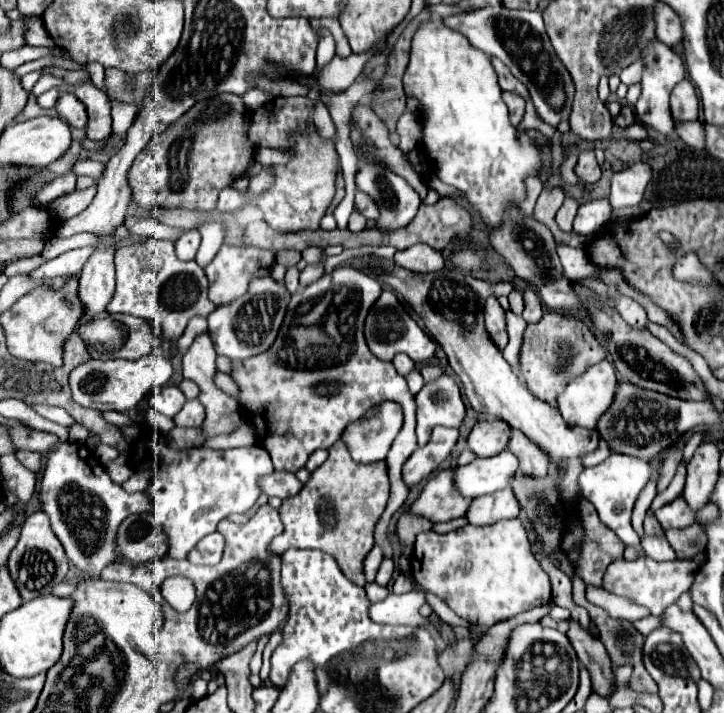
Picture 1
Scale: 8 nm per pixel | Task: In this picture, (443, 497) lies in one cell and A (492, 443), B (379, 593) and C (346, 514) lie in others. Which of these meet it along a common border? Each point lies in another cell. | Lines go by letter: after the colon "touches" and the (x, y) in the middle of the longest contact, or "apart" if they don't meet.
A: apart
B: apart
C: apart

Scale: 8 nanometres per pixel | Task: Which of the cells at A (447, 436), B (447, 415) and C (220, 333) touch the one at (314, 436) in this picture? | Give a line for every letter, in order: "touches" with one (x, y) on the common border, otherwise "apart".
A: touches (407, 459)
B: touches (416, 421)
C: touches (275, 339)

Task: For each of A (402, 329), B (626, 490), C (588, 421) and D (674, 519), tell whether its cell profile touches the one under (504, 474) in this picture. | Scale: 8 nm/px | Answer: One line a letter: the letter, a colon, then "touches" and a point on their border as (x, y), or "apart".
A: apart
B: apart
C: apart
D: apart

